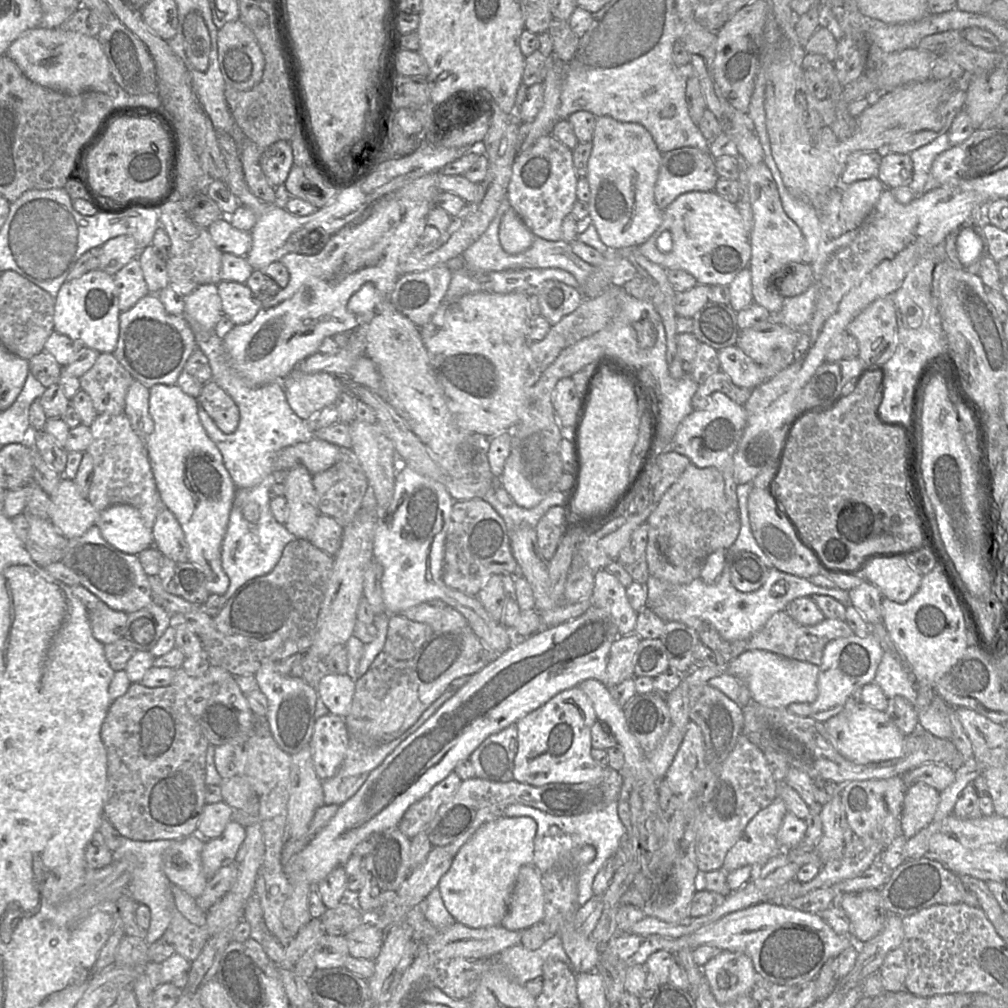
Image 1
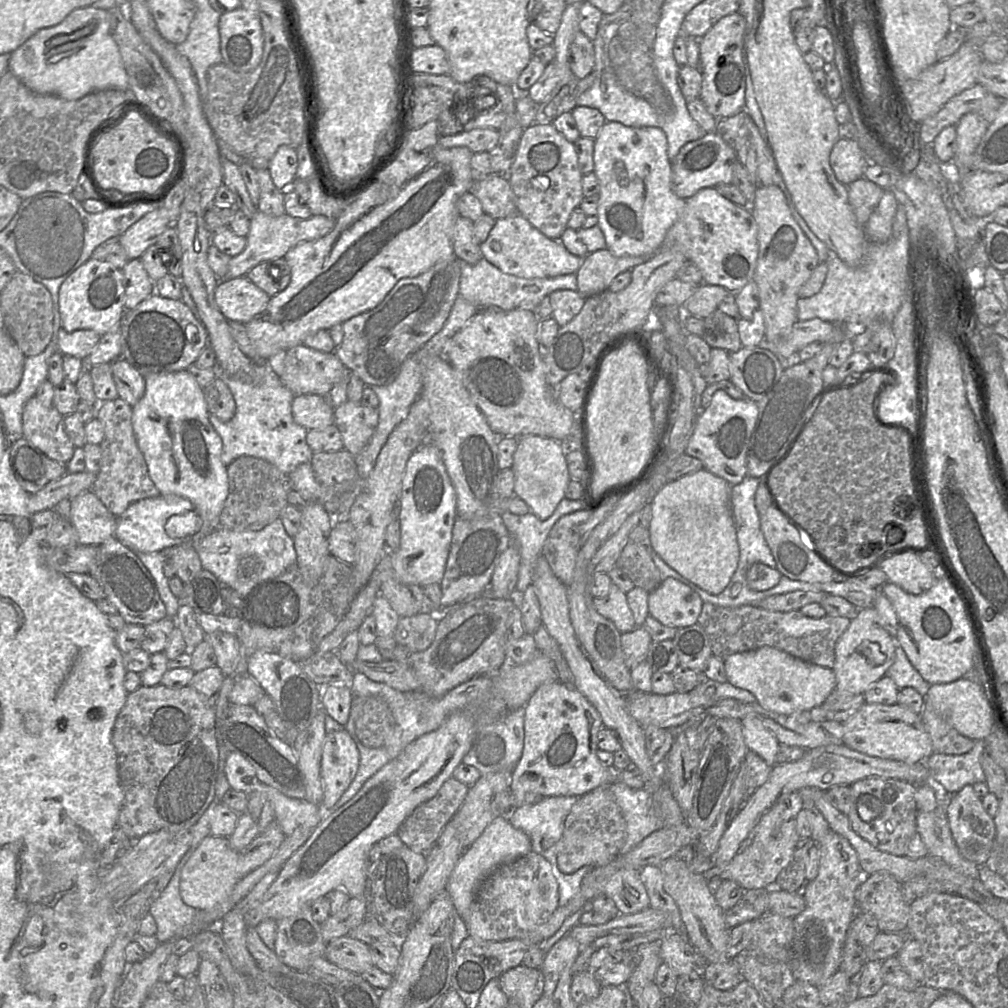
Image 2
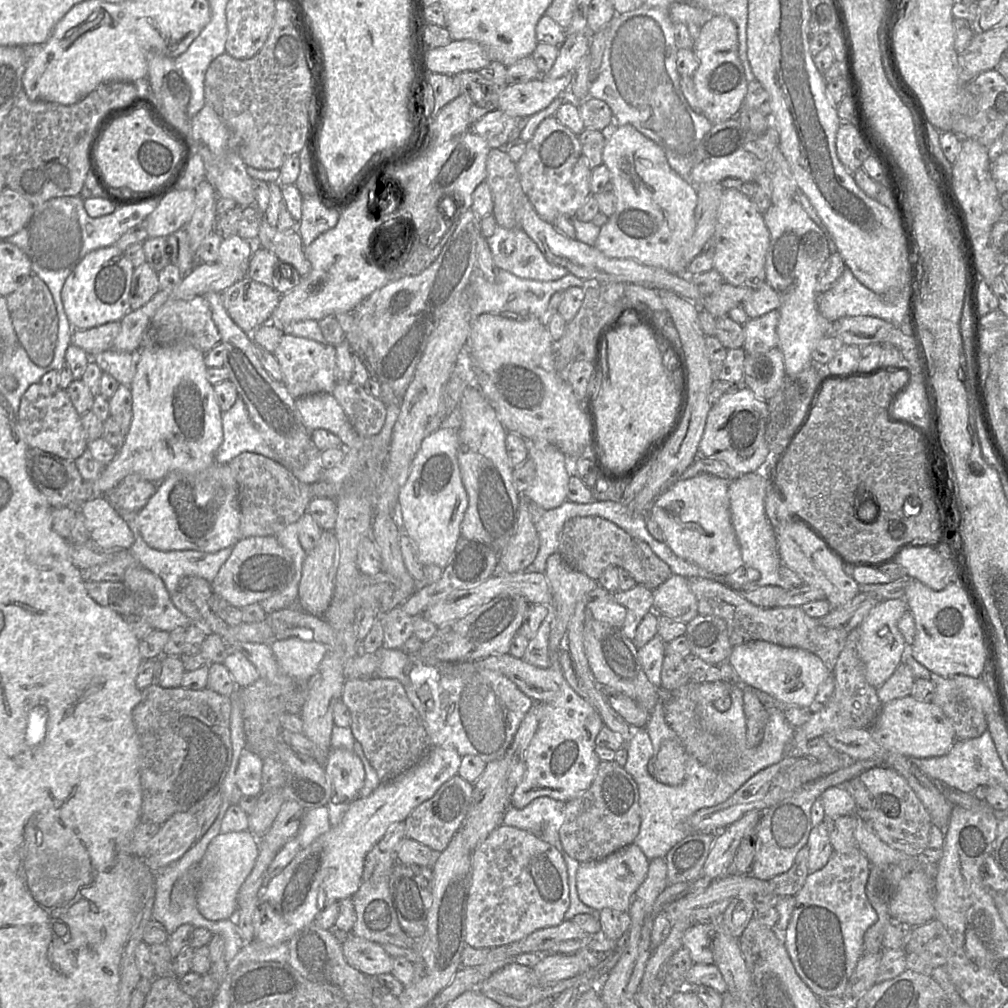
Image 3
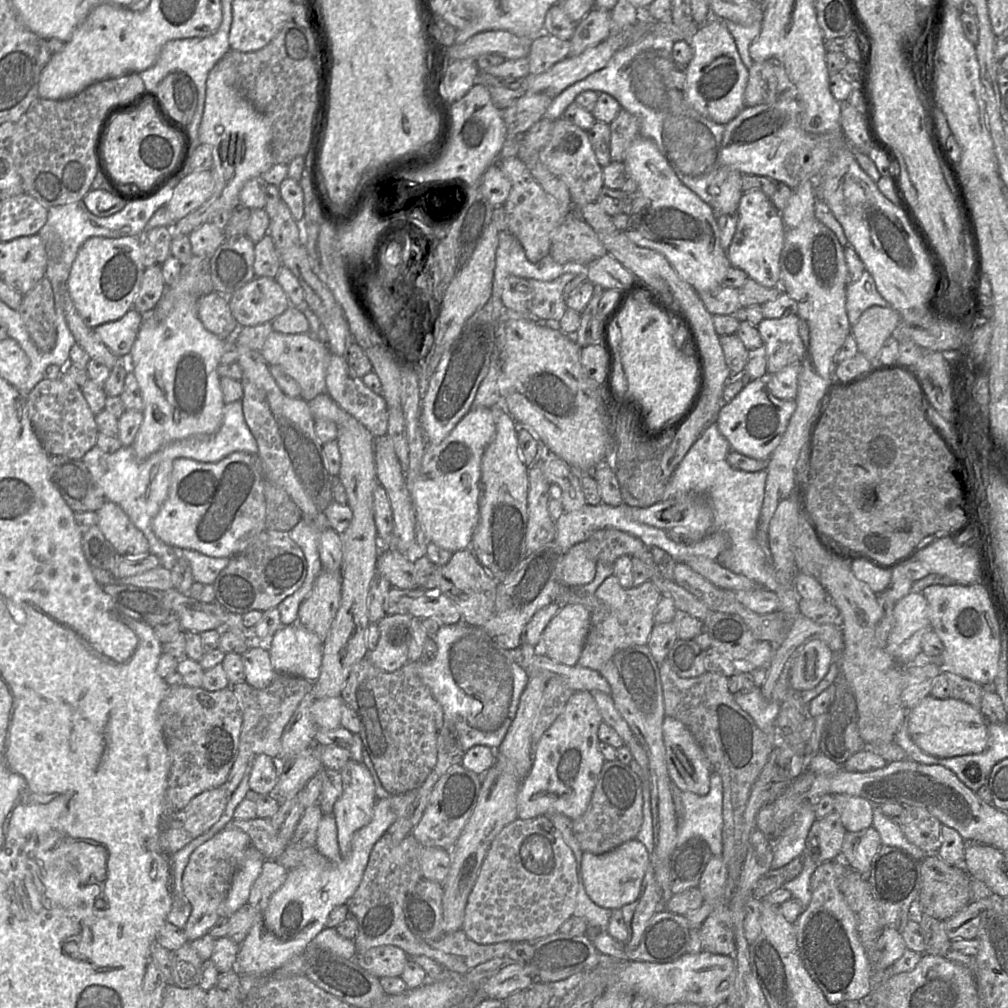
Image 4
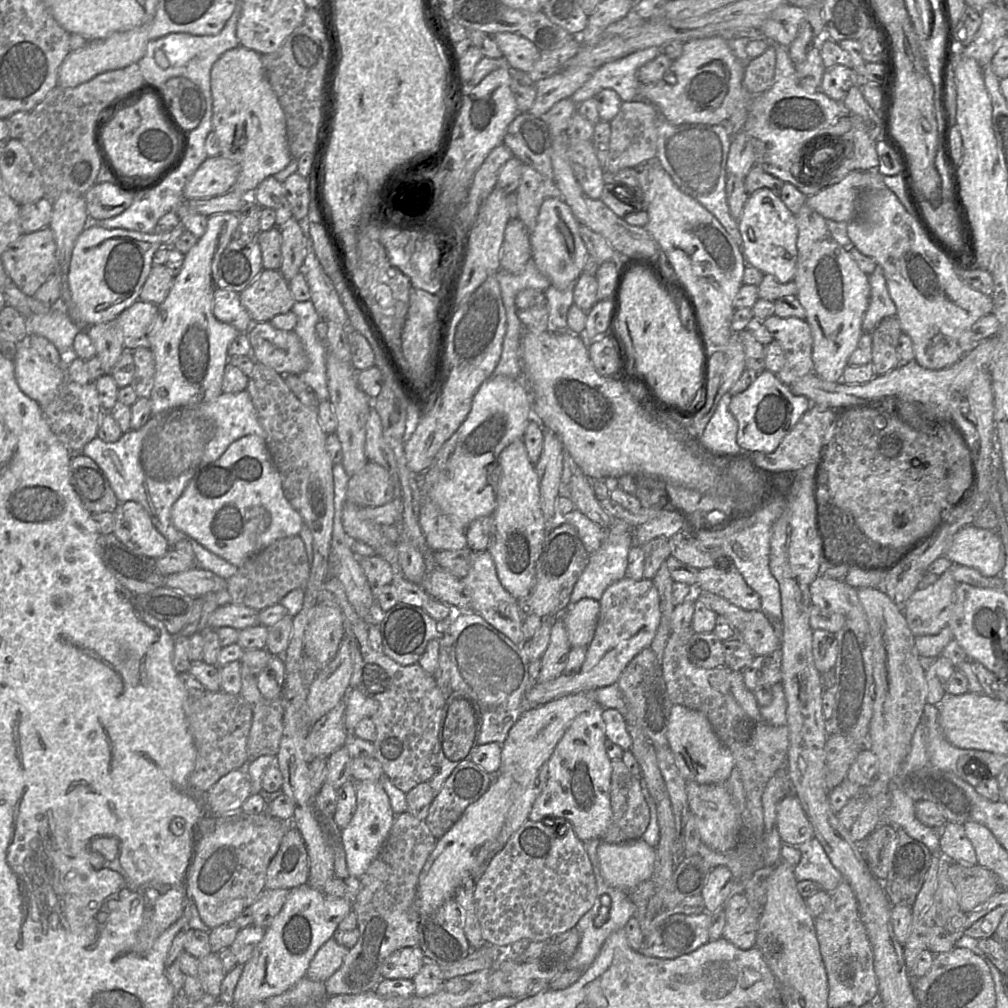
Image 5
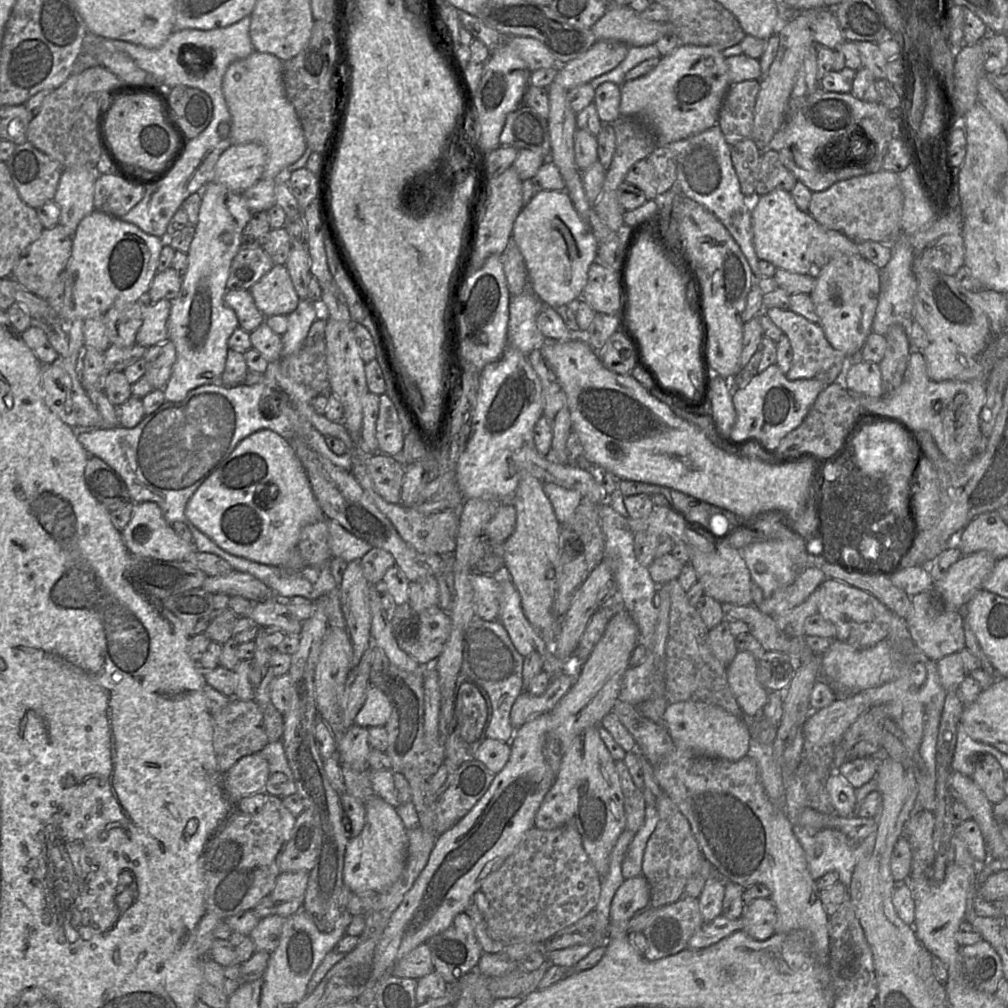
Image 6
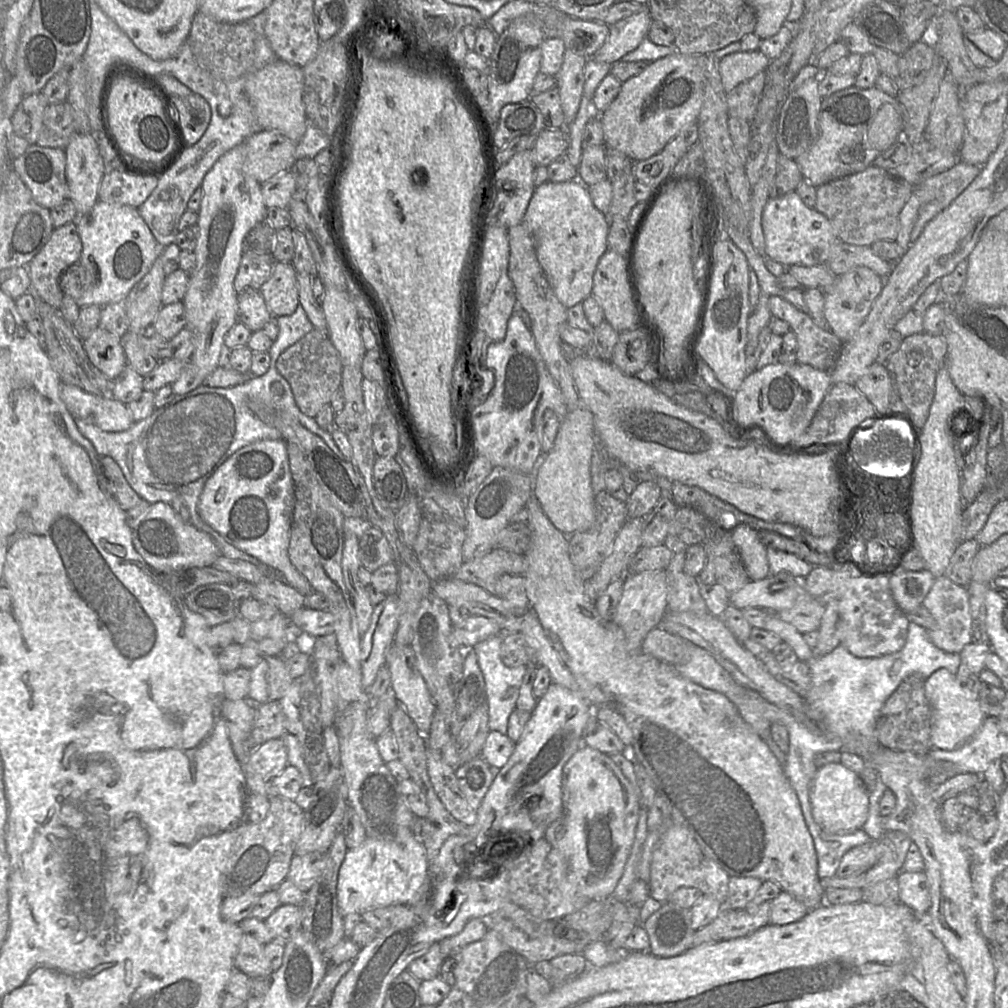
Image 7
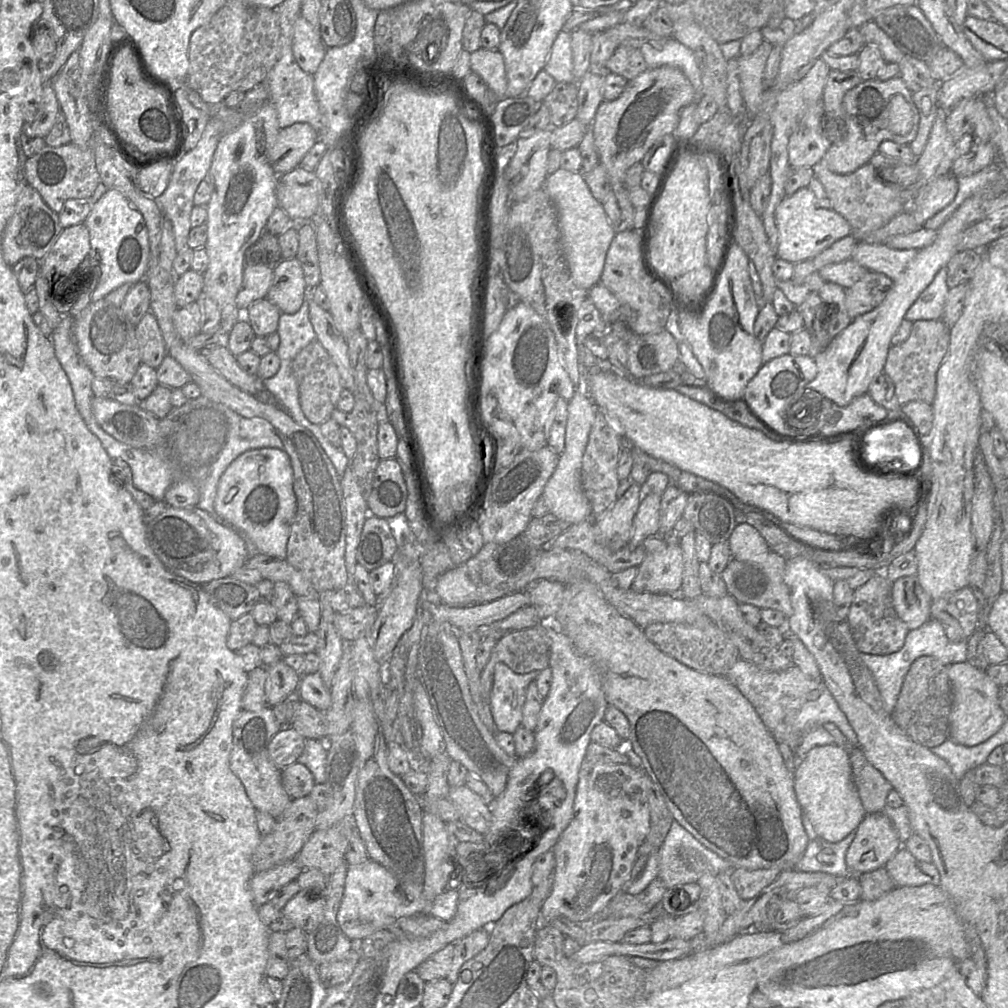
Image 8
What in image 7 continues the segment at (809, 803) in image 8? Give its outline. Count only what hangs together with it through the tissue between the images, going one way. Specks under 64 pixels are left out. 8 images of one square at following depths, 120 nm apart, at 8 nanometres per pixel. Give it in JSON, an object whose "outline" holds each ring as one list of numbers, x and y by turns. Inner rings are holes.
{"outline":[[840,762,828,763,817,769,811,786,810,802,815,821,830,834,862,829,867,819,868,791,860,776]]}

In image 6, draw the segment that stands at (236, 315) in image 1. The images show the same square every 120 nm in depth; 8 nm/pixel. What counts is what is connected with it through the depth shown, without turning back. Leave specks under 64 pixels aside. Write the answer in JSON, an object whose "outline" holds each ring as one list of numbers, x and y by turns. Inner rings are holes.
{"outline":[[274,265,249,292,266,318,291,314,300,300,285,265]]}

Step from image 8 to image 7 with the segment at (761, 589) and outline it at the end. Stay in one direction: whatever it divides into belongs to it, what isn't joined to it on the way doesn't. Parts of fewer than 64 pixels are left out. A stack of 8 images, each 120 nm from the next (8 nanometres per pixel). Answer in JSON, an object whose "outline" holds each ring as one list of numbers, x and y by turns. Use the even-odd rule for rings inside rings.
{"outline":[[803,588,794,605,776,615,804,634,819,630,823,613,824,605,806,593]]}

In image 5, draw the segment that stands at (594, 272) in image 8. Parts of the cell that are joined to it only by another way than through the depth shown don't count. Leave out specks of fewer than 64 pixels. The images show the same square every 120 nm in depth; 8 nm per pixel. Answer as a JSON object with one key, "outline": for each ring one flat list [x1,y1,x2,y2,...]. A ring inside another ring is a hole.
{"outline":[[547,198,542,203,537,223,530,233,531,258,551,285,558,289,574,287,583,273,588,257,587,248,579,233,580,223,562,198]]}

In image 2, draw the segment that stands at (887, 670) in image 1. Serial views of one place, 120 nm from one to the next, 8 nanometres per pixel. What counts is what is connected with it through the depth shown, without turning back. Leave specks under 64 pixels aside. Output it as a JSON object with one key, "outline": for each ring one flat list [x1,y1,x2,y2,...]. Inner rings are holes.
{"outline":[[898,645,895,649,894,662,885,676,890,677,899,690,911,687,918,691,922,696,927,693,931,686,913,667,903,648]]}

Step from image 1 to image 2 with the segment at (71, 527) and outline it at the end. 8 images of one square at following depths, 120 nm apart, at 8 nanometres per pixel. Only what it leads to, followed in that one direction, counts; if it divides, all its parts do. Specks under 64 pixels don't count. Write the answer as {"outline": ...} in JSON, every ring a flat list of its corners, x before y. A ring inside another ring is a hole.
{"outline":[[90,490,70,500,70,523,75,529,79,545,99,546,114,537,116,517]]}

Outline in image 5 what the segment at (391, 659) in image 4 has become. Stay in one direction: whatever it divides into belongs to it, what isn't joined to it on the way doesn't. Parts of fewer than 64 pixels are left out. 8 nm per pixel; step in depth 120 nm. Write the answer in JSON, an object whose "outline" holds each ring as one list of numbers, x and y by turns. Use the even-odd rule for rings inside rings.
{"outline":[[400,602,384,612,379,631,383,653,402,666,416,664,428,642,439,637,437,622,423,608]]}

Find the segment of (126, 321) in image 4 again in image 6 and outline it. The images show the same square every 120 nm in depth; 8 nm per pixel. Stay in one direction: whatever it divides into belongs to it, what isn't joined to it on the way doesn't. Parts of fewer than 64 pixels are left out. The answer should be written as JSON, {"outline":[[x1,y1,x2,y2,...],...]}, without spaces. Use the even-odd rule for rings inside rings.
{"outline":[[170,300,147,303,143,311,143,323,136,334,136,344,150,347,168,341,167,322,170,310]]}

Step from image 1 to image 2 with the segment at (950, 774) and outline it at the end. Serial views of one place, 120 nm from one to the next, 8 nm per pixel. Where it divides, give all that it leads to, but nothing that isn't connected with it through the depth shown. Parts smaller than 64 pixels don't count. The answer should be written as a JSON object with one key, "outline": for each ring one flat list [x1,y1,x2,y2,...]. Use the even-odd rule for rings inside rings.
{"outline":[[828,745,806,751,803,758,789,763,775,764,767,781,747,798,742,808,731,821,712,856,715,866,726,866,737,853,740,844,760,821,762,816,781,798,803,787,827,790,834,785,851,785,870,777,897,779,913,785,925,785,931,779,924,763,908,764,900,761,872,757,848,748,845,745]]}

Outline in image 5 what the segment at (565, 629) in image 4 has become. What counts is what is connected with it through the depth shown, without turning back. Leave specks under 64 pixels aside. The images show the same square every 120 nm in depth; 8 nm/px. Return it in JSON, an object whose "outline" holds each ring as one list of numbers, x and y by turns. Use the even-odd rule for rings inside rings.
{"outline":[[584,598,569,608,564,617,571,647,588,646,594,637,600,612,599,601]]}

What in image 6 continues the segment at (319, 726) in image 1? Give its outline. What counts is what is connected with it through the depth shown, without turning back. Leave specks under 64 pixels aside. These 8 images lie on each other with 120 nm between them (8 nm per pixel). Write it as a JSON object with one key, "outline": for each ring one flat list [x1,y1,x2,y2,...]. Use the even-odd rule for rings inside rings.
{"outline":[[376,794,364,802,364,806,364,828,347,843,343,883,354,893,379,893,388,889,404,869,408,848,407,829,396,809]]}

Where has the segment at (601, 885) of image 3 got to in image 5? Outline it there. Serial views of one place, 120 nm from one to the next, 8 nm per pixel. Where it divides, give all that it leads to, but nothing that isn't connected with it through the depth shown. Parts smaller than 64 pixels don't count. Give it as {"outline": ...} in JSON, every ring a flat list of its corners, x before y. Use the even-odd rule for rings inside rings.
{"outline":[[639,838,612,844,601,842,597,857,604,880,627,891,651,879,656,854,652,846]]}

